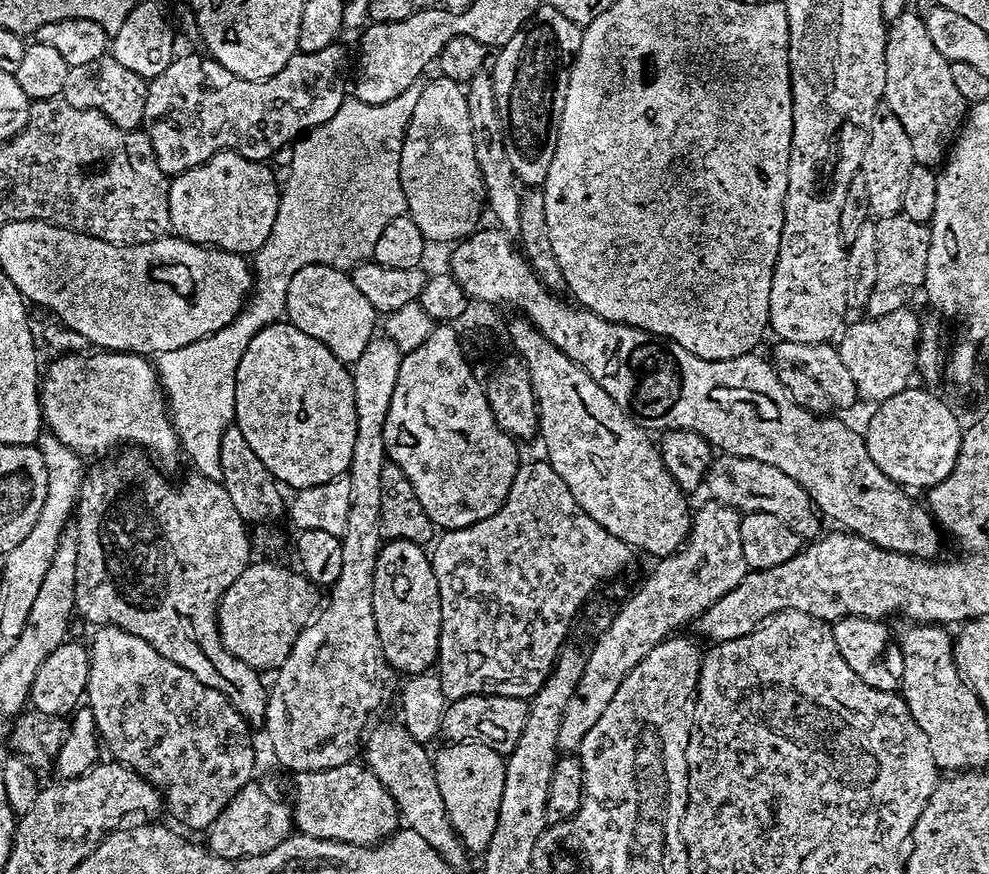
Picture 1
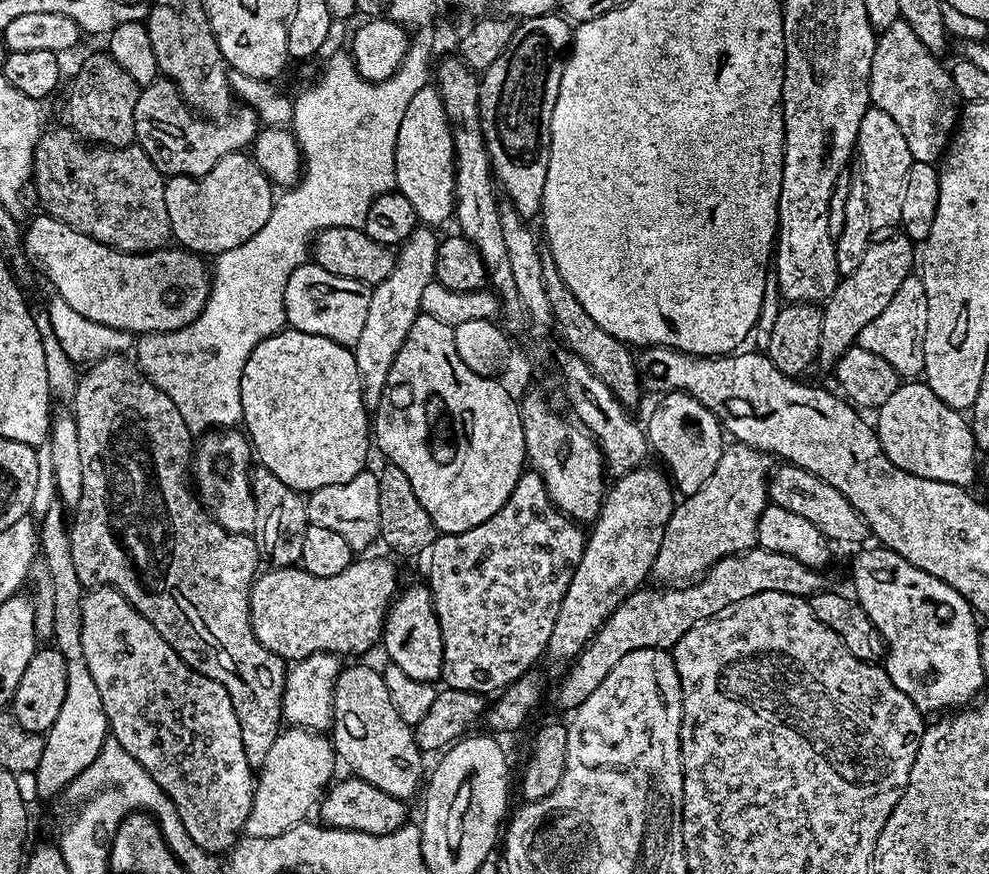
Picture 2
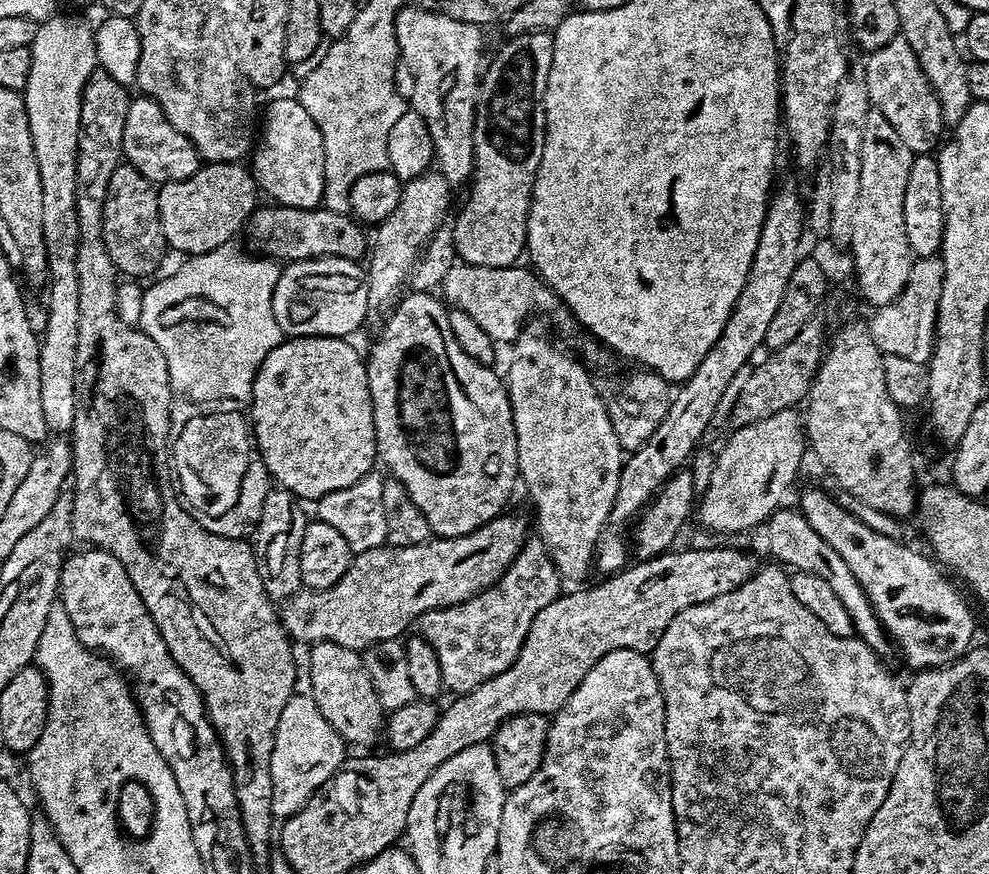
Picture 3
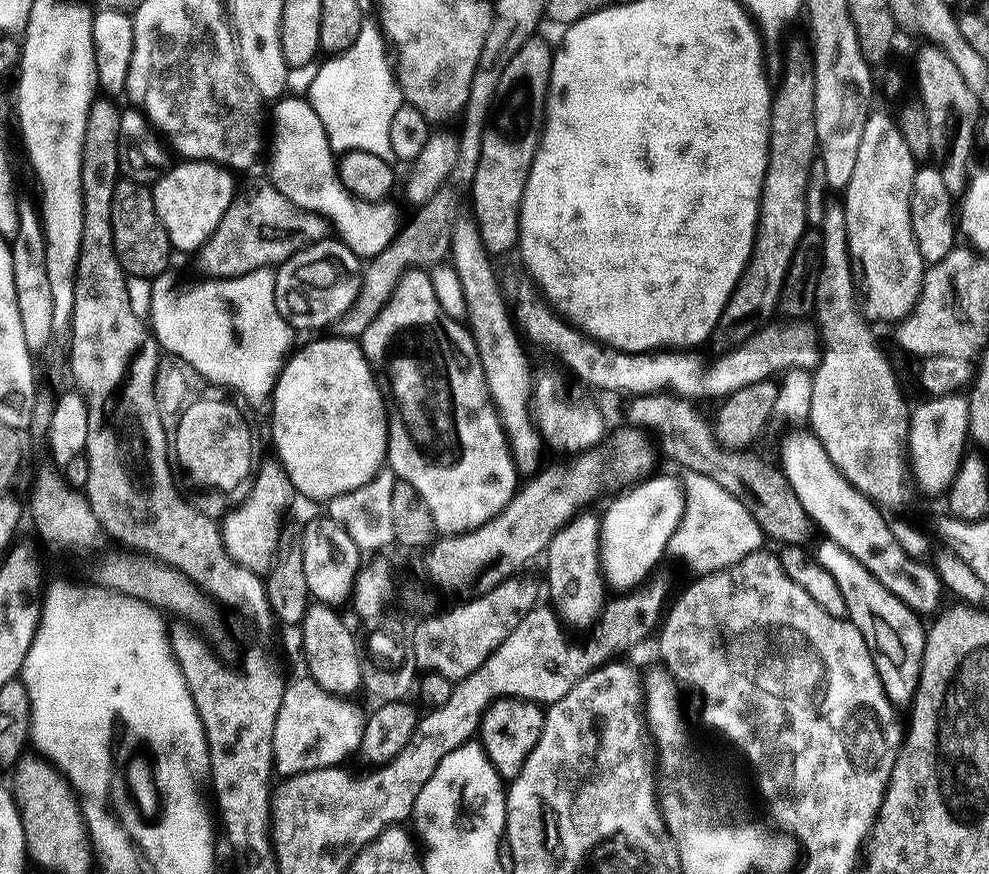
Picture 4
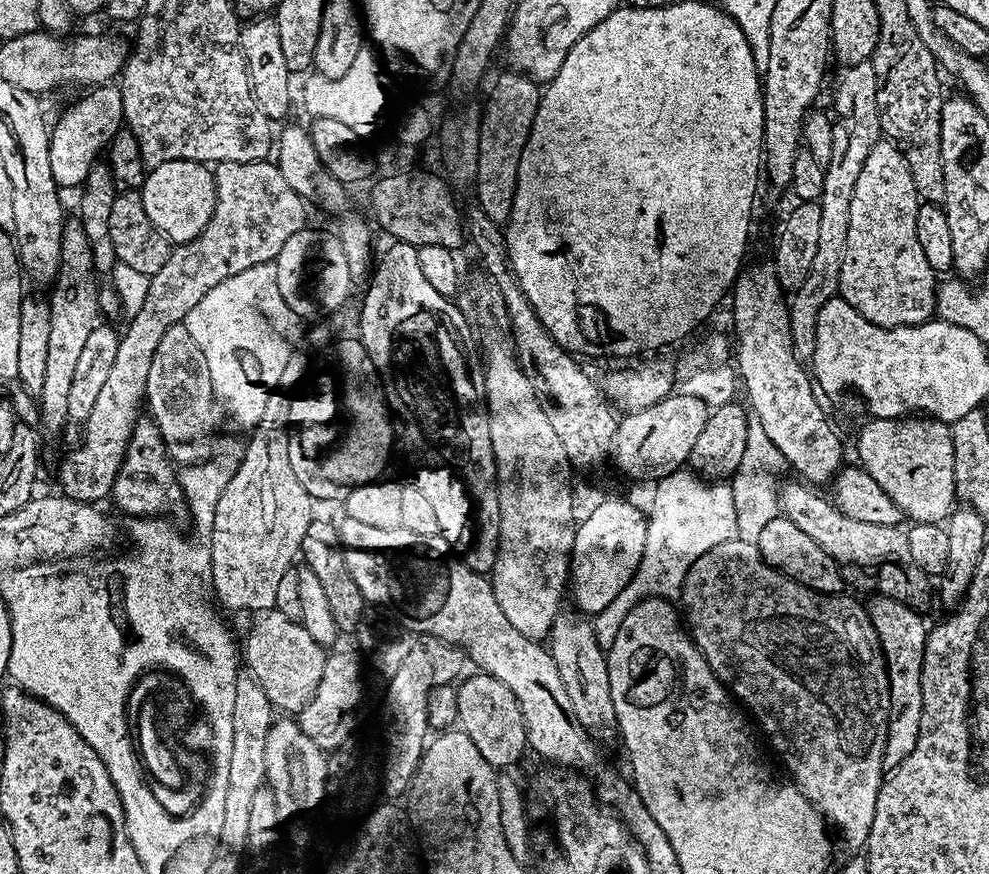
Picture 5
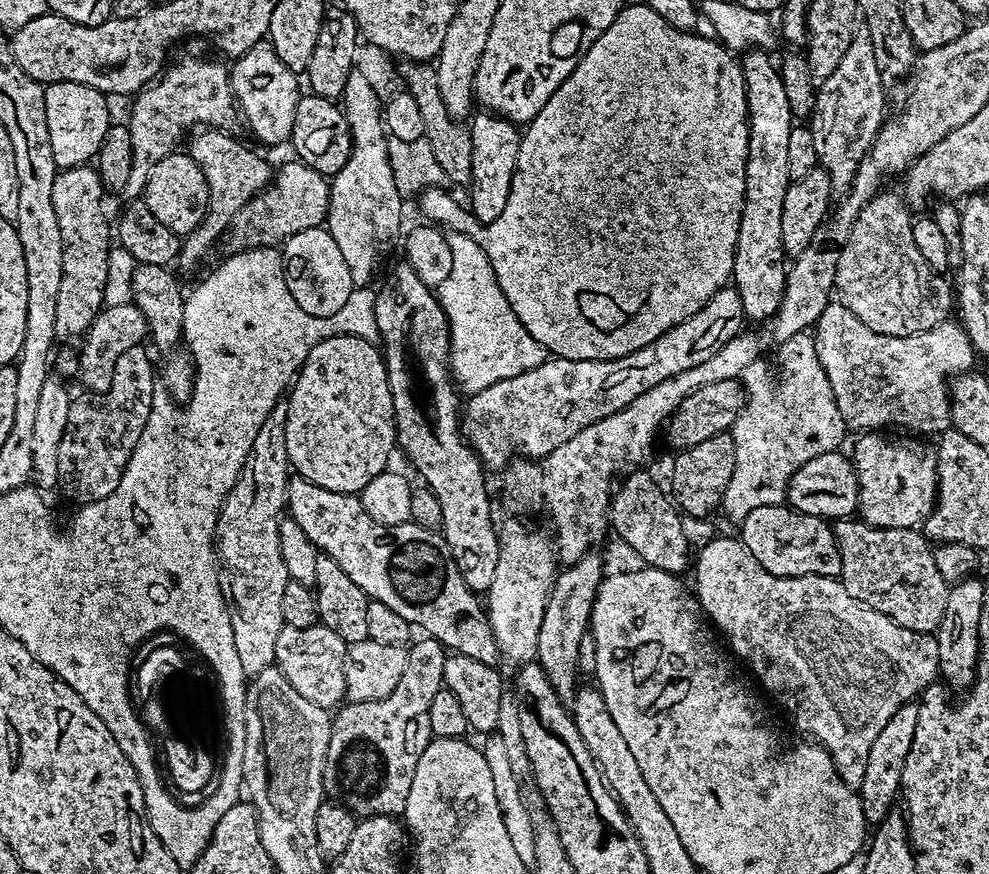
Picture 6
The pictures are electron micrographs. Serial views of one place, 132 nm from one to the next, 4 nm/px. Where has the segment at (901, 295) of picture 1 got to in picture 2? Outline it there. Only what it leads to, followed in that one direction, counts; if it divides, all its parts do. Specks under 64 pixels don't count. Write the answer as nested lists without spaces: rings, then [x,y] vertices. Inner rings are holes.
[[[896,234],[885,235],[888,236],[885,240],[873,239],[865,250],[858,268],[849,276],[843,277],[837,283],[832,295],[823,301],[824,317],[822,318],[822,336],[818,357],[819,367],[822,366],[828,370],[835,369],[842,354],[846,354],[846,350],[859,341],[862,329],[868,323],[874,322],[874,318],[878,318],[878,314],[882,314],[882,310],[886,310],[886,306],[889,304],[890,298],[894,298],[898,286],[902,286],[902,282],[906,282],[906,278],[913,275],[913,240],[903,234],[892,235]]]

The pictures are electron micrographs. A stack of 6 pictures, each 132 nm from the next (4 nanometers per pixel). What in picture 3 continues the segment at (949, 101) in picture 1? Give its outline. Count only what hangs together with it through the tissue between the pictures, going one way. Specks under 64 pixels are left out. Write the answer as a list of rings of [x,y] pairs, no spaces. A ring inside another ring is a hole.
[[[898,35],[890,42],[886,42],[886,46],[867,53],[866,59],[868,65],[864,68],[862,79],[872,99],[872,107],[880,111],[882,118],[886,118],[890,126],[894,126],[898,138],[906,142],[910,151],[914,154],[931,153],[941,143],[940,131],[945,131],[946,125],[930,82],[910,42],[906,42],[903,36]]]

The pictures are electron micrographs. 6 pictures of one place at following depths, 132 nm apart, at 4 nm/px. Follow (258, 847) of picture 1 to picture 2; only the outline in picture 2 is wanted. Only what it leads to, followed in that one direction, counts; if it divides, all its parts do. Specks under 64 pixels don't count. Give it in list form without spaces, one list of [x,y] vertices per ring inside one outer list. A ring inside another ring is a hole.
[[[285,727],[278,738],[274,738],[274,746],[270,746],[270,754],[266,754],[266,762],[255,777],[250,818],[246,818],[243,835],[276,840],[286,834],[286,830],[305,823],[309,819],[308,811],[311,808],[313,811],[319,805],[326,789],[333,783],[337,775],[336,768],[338,769],[338,757],[327,735],[310,732],[307,728]]]

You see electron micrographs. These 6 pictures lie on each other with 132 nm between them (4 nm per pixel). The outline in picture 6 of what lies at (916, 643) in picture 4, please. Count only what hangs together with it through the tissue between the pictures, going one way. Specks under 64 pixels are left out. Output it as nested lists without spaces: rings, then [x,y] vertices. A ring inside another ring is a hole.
[[[909,702],[902,705],[882,726],[878,738],[874,738],[874,746],[870,746],[870,754],[866,758],[866,774],[862,774],[862,782],[858,789],[860,805],[865,821],[869,825],[880,824],[889,812],[893,811],[895,802],[901,795],[900,779],[902,778],[902,766],[906,766],[906,754],[910,754],[910,742],[914,742],[914,726],[918,726],[918,710],[916,704]]]

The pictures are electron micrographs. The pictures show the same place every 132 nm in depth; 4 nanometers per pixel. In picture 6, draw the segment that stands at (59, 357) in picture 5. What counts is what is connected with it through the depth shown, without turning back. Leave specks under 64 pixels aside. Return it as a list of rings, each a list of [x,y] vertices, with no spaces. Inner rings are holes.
[[[81,166],[57,171],[54,178],[54,214],[58,218],[58,230],[62,230],[62,282],[58,289],[58,307],[54,321],[57,337],[64,342],[83,337],[94,322],[100,309],[105,307],[104,295],[108,292],[108,236],[110,240],[110,220],[104,217],[100,203],[106,193],[100,175],[95,167]]]

